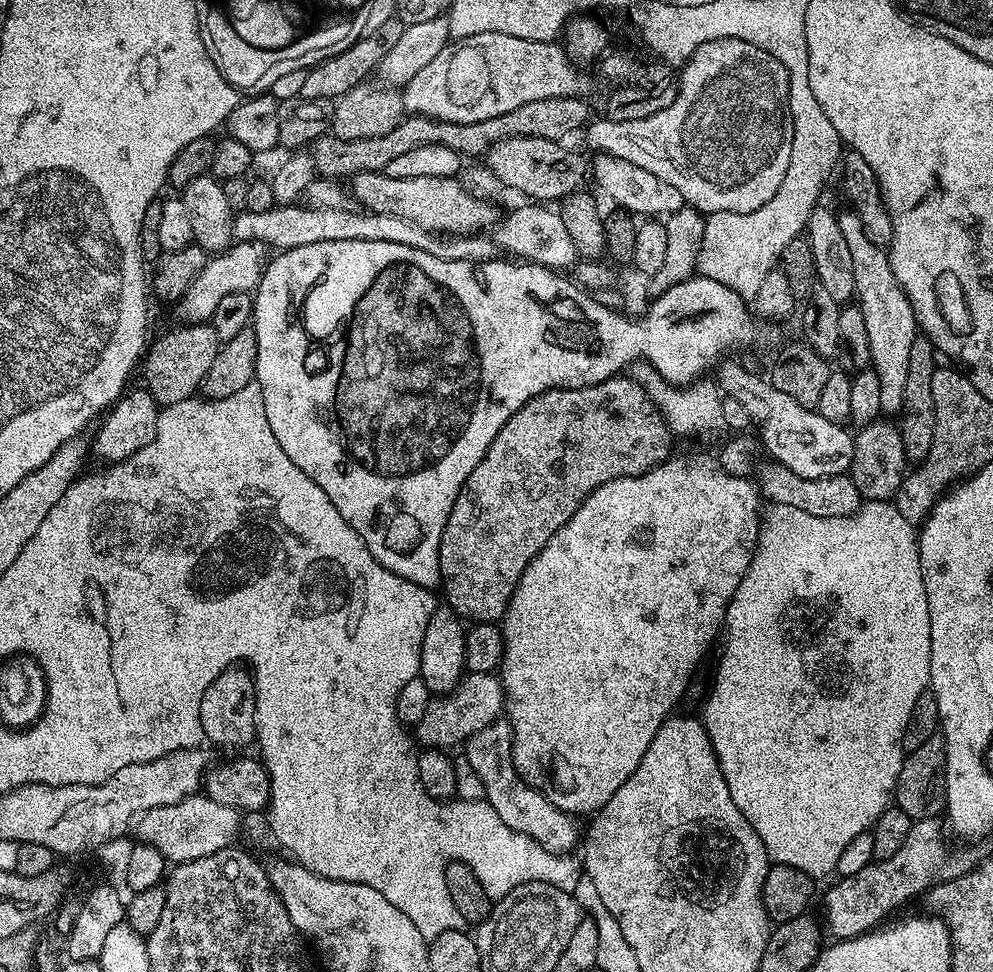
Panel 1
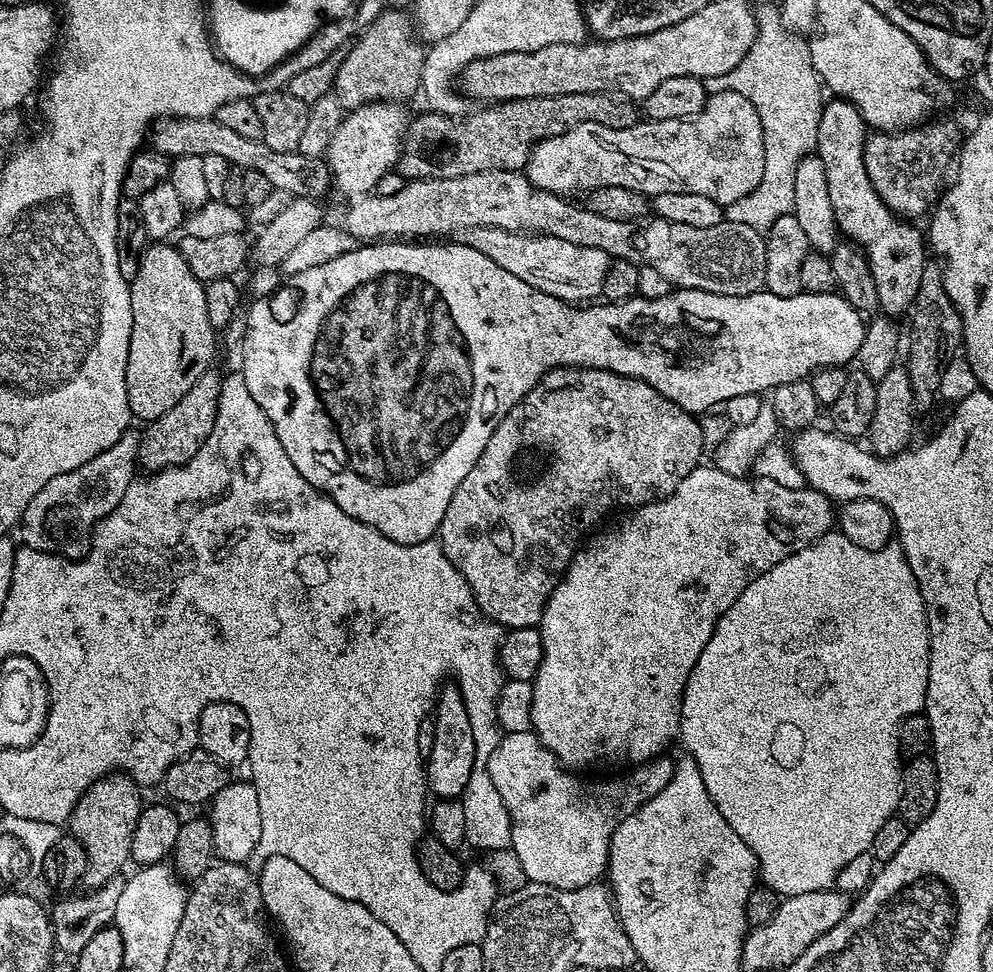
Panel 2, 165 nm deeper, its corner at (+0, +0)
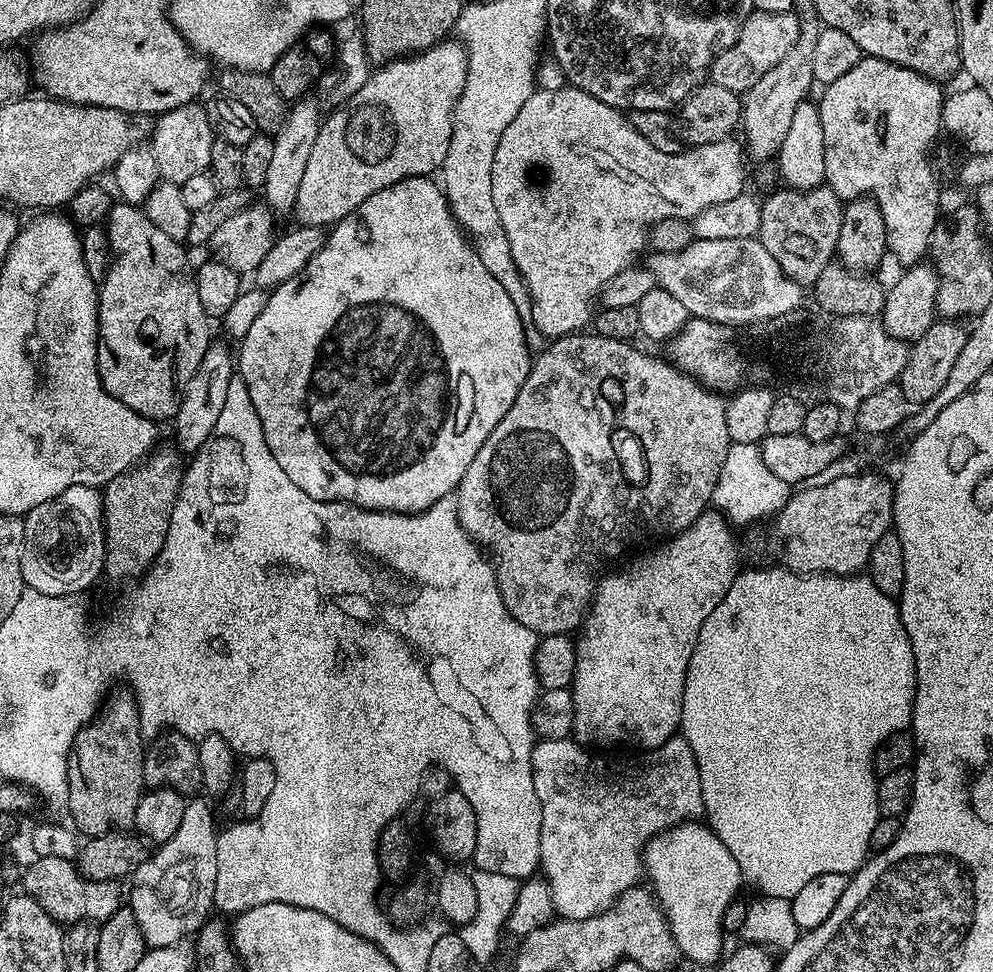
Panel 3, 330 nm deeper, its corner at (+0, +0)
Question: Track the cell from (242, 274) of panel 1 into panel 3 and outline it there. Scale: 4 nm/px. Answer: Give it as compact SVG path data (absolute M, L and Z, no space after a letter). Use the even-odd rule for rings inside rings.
M445 38L436 44L433 48L427 48L425 52L417 52L414 56L405 56L403 60L392 60L389 64L377 67L373 71L372 77L350 98L345 104L339 105L332 117L325 119L320 126L320 133L314 142L314 150L310 150L310 162L306 162L305 175L298 189L298 198L294 209L294 216L297 216L299 223L304 226L331 226L336 224L342 218L346 218L357 208L362 206L362 202L371 200L378 190L386 190L386 186L394 186L403 182L408 176L426 176L431 177L439 173L443 166L443 160L446 158L446 152L451 144L452 115L455 112L455 106L462 90L466 86L466 74L468 73L468 51L463 44L456 38Z

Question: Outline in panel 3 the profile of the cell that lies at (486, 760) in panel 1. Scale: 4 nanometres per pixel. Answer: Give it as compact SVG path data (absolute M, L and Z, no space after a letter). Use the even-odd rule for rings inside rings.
M674 734L661 748L649 751L641 760L611 760L608 756L600 756L595 760L587 756L585 749L577 744L575 739L542 740L537 739L532 751L532 773L534 774L534 794L538 794L538 802L542 806L542 834L540 835L540 867L542 879L550 890L552 906L557 917L566 920L581 920L596 916L599 912L606 912L613 902L623 892L637 887L641 883L644 872L644 848L653 836L684 821L692 822L704 816L704 803L702 802L702 786L698 778L698 766L694 758L694 750L690 750L690 742L686 742L683 735Z

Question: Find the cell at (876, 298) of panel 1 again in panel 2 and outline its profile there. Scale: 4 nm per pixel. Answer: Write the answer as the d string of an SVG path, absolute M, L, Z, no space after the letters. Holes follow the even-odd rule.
M832 98L825 103L818 122L816 151L826 170L826 187L830 190L830 206L834 206L836 227L844 232L868 260L870 274L874 274L874 286L878 289L880 312L889 318L911 309L918 294L918 282L922 282L922 270L926 263L926 236L915 228L915 223L901 218L887 208L875 193L863 165L863 146L866 125L860 112L848 100Z

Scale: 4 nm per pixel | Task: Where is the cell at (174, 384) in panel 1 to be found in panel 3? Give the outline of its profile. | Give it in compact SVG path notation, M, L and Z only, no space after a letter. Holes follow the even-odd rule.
M113 203L106 231L111 256L104 284L102 280L98 288L100 381L122 406L153 422L171 421L210 343L210 317L198 299L194 264L184 253L185 245L158 230L143 207Z

